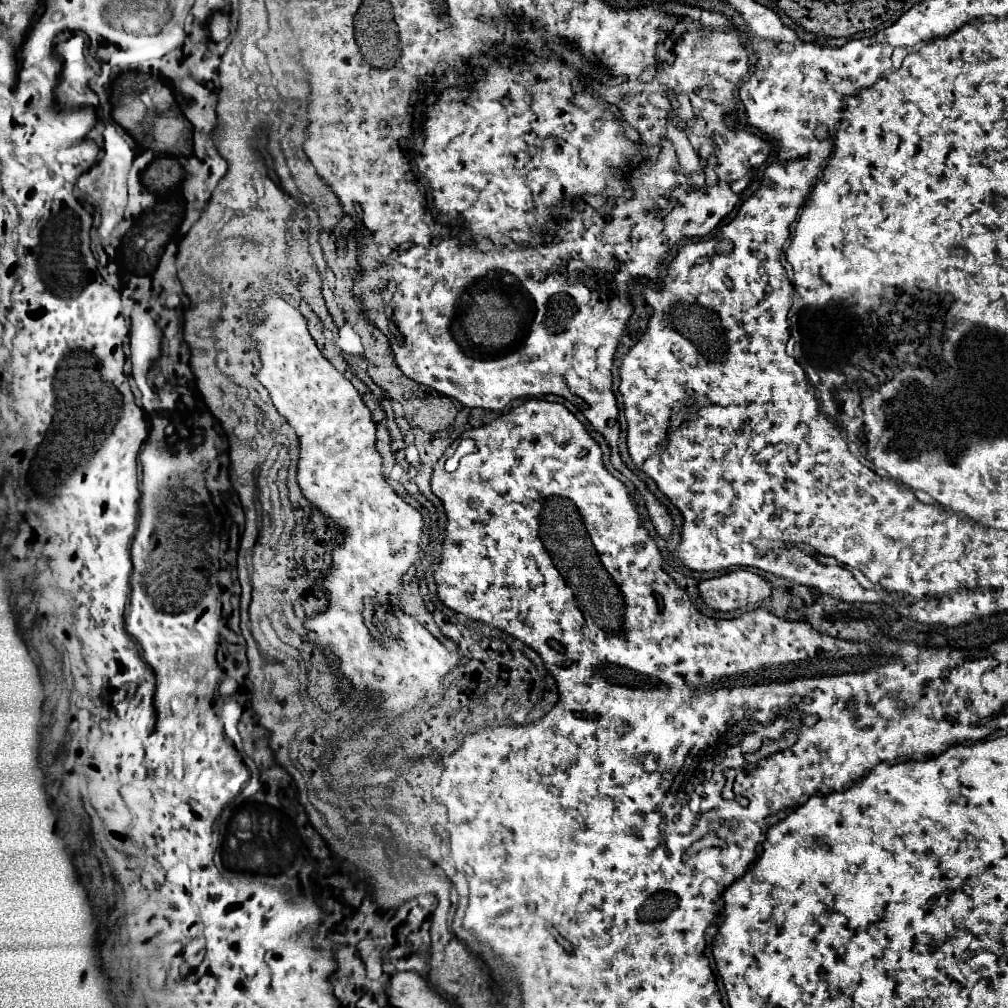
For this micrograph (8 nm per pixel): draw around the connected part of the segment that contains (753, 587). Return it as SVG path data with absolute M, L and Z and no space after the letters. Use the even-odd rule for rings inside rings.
M734 570L728 574L722 574L720 578L710 578L708 582L700 582L700 594L704 602L722 612L746 608L748 604L762 602L770 596L772 588L770 584L750 572L750 570Z

